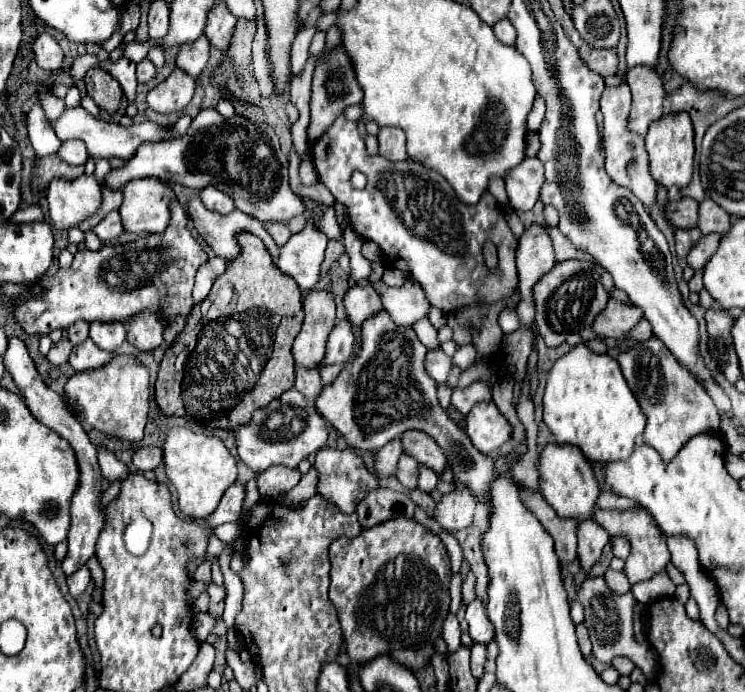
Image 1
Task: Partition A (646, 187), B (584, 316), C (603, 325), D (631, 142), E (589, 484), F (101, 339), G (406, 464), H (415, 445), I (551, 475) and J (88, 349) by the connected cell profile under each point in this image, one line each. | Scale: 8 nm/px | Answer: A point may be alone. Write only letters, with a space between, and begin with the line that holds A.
A D
B
C
E I
F
G
H
J

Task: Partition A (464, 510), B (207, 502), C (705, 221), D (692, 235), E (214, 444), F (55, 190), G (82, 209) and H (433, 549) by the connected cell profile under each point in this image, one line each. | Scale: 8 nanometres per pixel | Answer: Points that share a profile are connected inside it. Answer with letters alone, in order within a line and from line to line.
A
B E
C
D
F G
H

